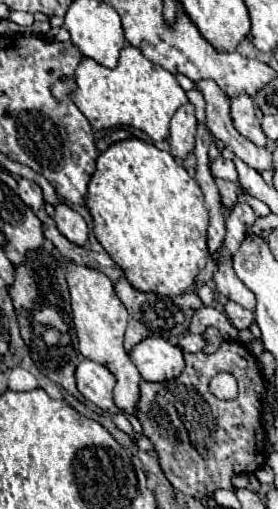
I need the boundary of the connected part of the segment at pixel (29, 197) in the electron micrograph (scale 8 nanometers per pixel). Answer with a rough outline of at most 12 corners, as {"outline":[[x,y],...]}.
{"outline":[[20,179],[20,199],[34,213],[44,205],[42,189],[30,179]]}

